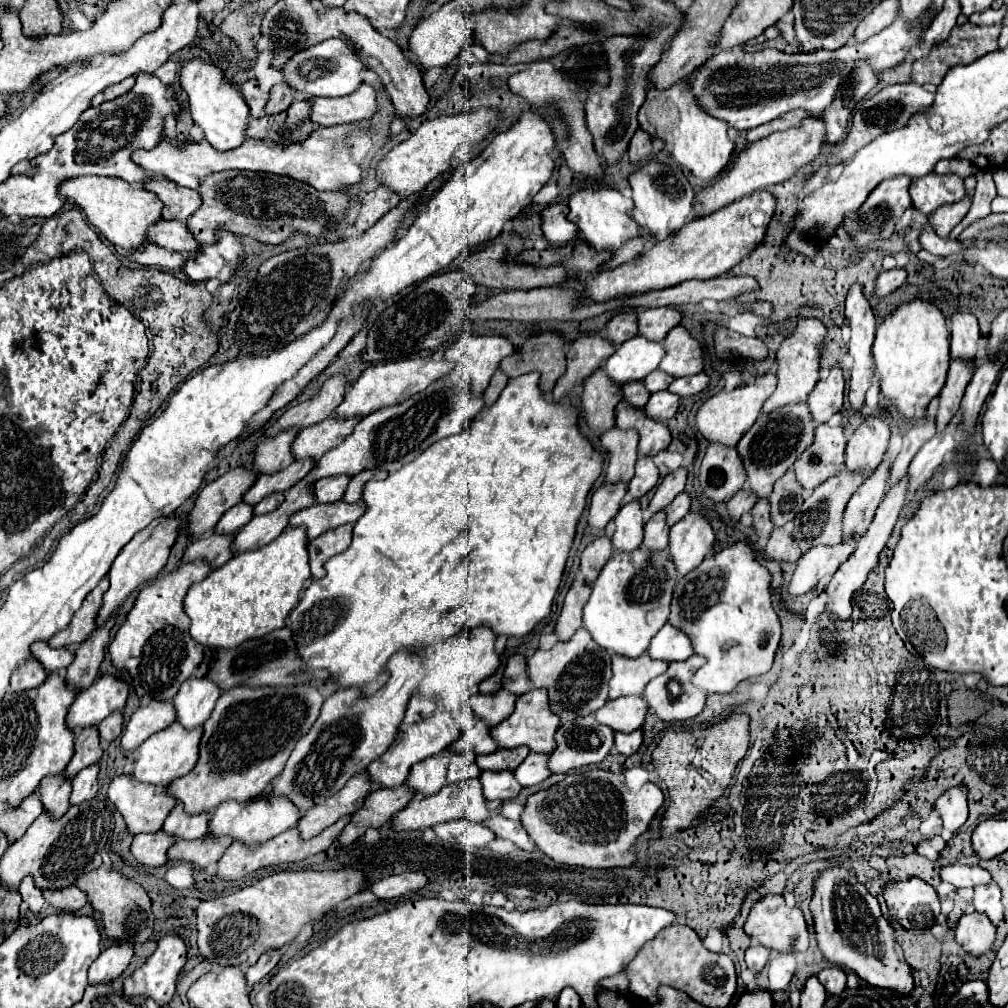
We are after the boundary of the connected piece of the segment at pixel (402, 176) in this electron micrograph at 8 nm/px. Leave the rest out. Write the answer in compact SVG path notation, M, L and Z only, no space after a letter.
M477 108L467 116L457 114L457 116L439 116L435 120L425 120L409 140L393 146L387 152L387 156L377 164L377 178L381 186L387 186L399 196L411 196L415 192L421 192L421 188L425 188L433 178L449 170L463 142L477 144L487 136L495 128L497 116L499 116L497 110Z

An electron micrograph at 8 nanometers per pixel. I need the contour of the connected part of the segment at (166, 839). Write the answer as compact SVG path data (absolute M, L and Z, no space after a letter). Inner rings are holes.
M163 830L151 832L151 834L137 834L131 844L131 852L137 862L155 868L163 866L167 862L167 850L175 842L175 836L169 836Z

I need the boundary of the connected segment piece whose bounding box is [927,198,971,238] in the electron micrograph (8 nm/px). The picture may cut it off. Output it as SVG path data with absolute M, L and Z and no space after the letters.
M963 198L955 204L943 204L941 208L937 208L937 212L933 212L933 216L927 216L931 228L937 232L937 236L947 238L949 232L965 218L965 214L971 208L971 200Z

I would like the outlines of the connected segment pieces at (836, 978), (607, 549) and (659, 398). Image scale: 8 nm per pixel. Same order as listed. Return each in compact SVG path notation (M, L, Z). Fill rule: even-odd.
M831 966L831 968L821 970L821 972L817 974L817 978L819 978L819 982L827 988L827 992L833 994L833 996L839 996L839 994L845 990L847 974L845 974L841 968L837 968L837 966Z
M601 536L597 540L593 540L581 554L581 572L585 582L595 582L595 578L599 576L601 568L605 566L605 562L611 558L613 554L613 544L609 536Z
M661 390L661 392L651 394L651 398L649 398L647 406L645 406L645 412L647 412L647 416L651 416L655 420L667 422L671 416L675 416L679 404L681 404L681 398L677 398L669 390Z

